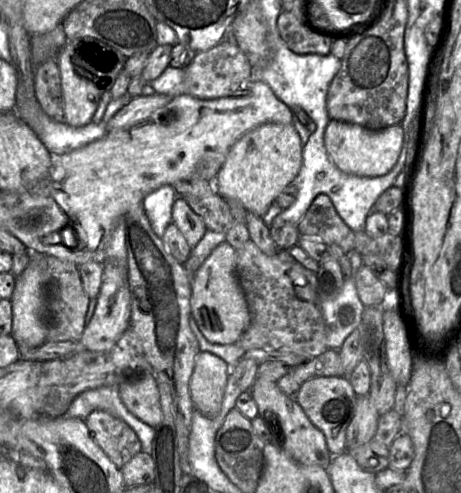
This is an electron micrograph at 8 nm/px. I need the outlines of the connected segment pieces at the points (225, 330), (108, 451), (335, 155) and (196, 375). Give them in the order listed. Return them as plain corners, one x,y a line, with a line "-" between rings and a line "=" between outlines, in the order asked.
226,241
206,258
192,278
191,315
204,337
214,344
234,344
250,324
251,315
235,274
236,250
=
92,411
84,422
92,438
119,469
142,450
135,431
107,412
=
330,120
324,134
326,151
337,168
360,177
377,177
389,173
400,156
403,140
404,131
400,124
372,130
358,124
=
200,351
195,359
190,379
190,395
194,409
208,419
220,412
222,399
229,376
229,366
220,357

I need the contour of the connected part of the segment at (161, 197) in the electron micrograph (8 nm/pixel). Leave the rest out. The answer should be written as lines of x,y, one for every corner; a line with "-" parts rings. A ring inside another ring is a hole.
165,184
154,190
143,200
143,208
151,228
162,237
167,226
172,223
172,206
177,193
172,185

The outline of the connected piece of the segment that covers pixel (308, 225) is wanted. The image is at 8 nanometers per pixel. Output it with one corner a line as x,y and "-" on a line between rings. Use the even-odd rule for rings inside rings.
318,195
304,217
297,223
301,236
313,237
326,245
336,244
345,253
355,248
355,232
345,224
332,201
326,195

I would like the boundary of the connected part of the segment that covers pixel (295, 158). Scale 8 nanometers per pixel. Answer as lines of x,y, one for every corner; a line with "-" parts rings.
265,123
242,135
230,148
215,180
215,191
224,199
239,201
247,212
263,217
277,196
298,175
303,144
294,124

